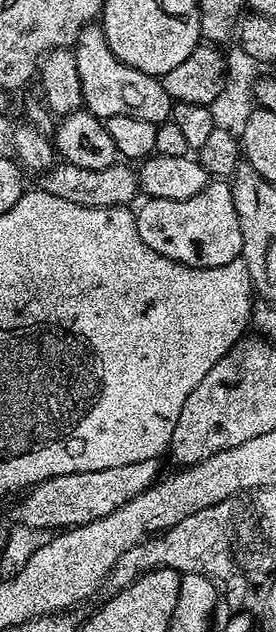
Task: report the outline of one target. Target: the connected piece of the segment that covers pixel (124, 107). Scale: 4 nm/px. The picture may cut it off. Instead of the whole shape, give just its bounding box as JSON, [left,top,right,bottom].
[71,23,175,125]

